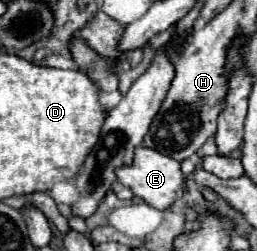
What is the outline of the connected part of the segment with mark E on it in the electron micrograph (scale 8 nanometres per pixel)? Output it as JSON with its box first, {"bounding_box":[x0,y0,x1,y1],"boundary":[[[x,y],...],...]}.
{"bounding_box":[116,145,186,211],"boundary":[[[144,145],[136,147],[132,167],[120,167],[120,169],[116,169],[116,177],[118,177],[118,181],[124,187],[132,189],[132,193],[136,197],[140,197],[142,201],[146,201],[148,205],[152,205],[152,207],[156,207],[160,211],[172,207],[172,203],[178,197],[178,191],[186,187],[186,177],[180,171],[180,161],[176,161],[176,159],[172,159],[168,155],[162,155],[162,153],[154,151],[154,149],[148,149]]]}

